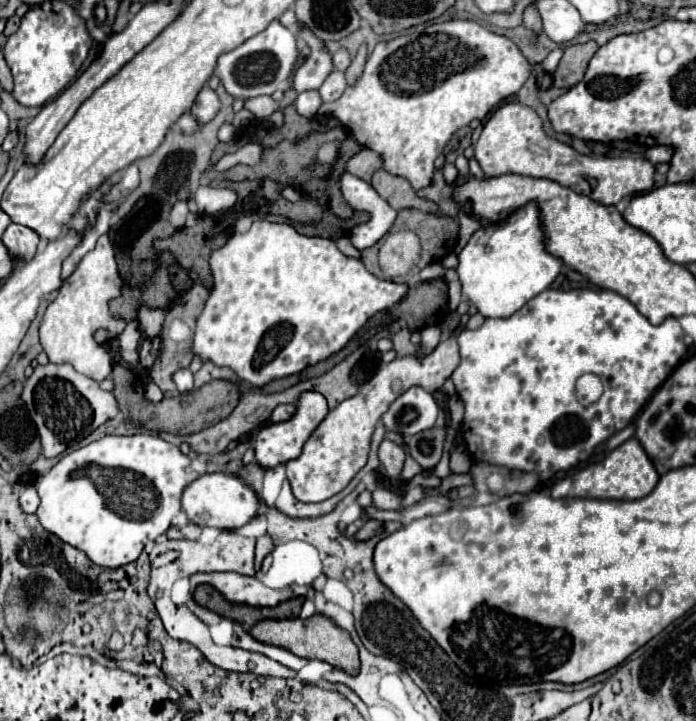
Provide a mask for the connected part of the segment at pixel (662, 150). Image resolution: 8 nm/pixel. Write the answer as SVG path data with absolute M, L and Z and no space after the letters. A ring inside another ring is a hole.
M656 145L656 147L650 147L646 151L646 159L650 159L652 163L668 163L674 155L674 149L672 147L666 147L666 145Z

